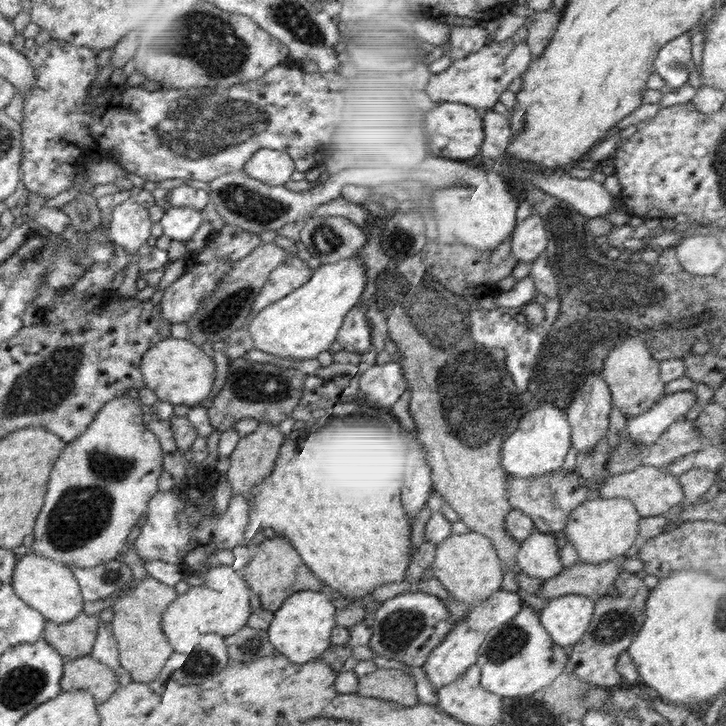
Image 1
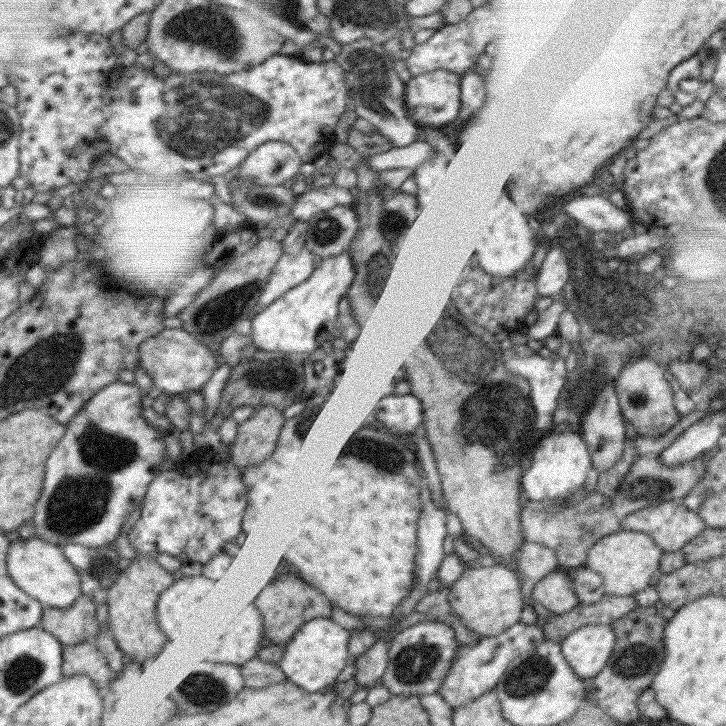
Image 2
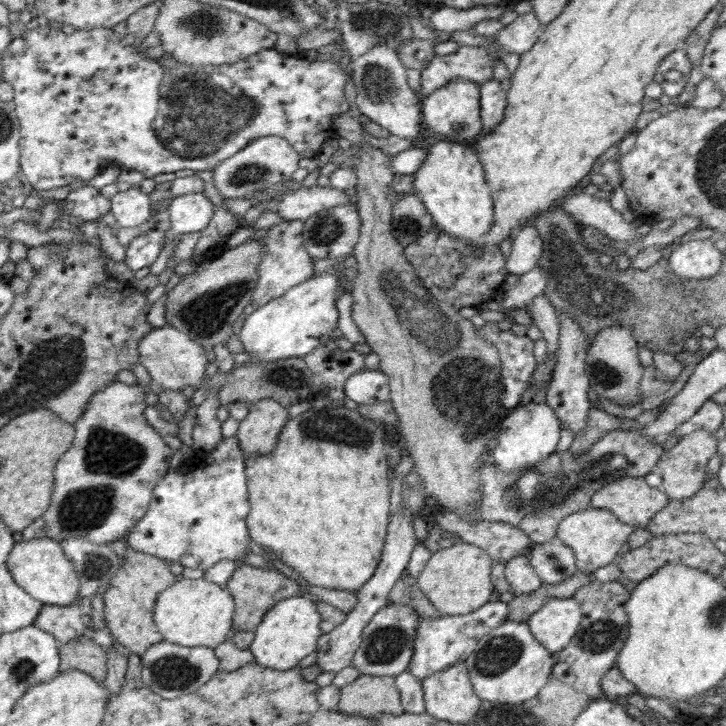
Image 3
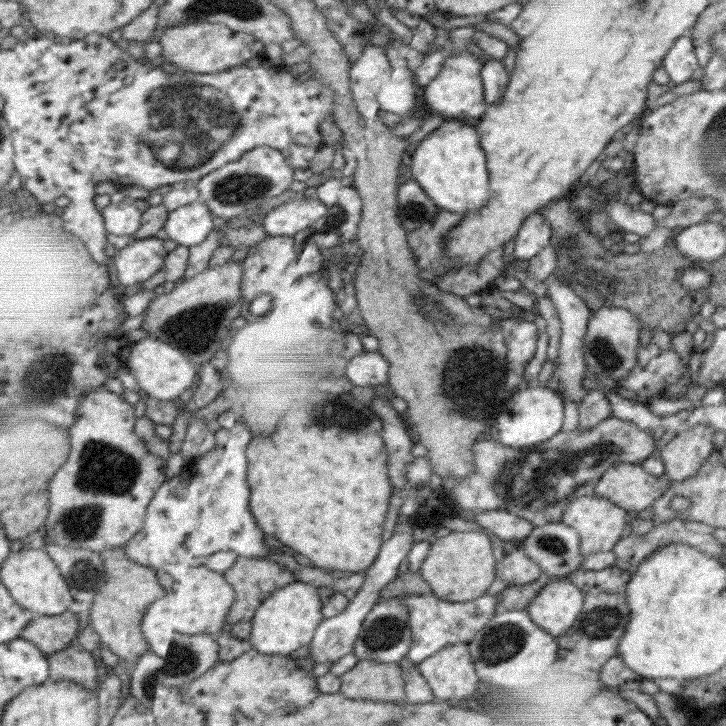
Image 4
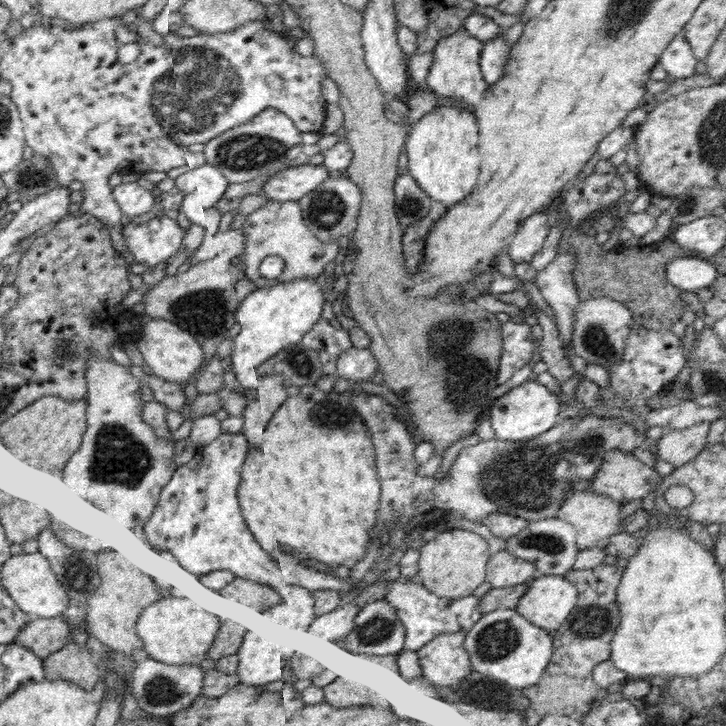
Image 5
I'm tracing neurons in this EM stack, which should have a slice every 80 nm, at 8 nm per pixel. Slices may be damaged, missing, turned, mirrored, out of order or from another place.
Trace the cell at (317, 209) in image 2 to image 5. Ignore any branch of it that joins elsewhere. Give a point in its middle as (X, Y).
(291, 184)

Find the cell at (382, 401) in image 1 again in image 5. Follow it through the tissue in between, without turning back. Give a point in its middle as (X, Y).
(361, 365)

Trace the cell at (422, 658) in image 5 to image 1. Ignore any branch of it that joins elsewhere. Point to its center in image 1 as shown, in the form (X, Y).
(466, 699)

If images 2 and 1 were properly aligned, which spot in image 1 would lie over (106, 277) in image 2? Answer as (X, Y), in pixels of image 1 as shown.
(103, 288)

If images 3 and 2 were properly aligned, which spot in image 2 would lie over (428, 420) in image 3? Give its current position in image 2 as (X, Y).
(456, 442)

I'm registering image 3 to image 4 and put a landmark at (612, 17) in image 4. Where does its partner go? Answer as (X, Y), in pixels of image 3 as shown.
(607, 30)

